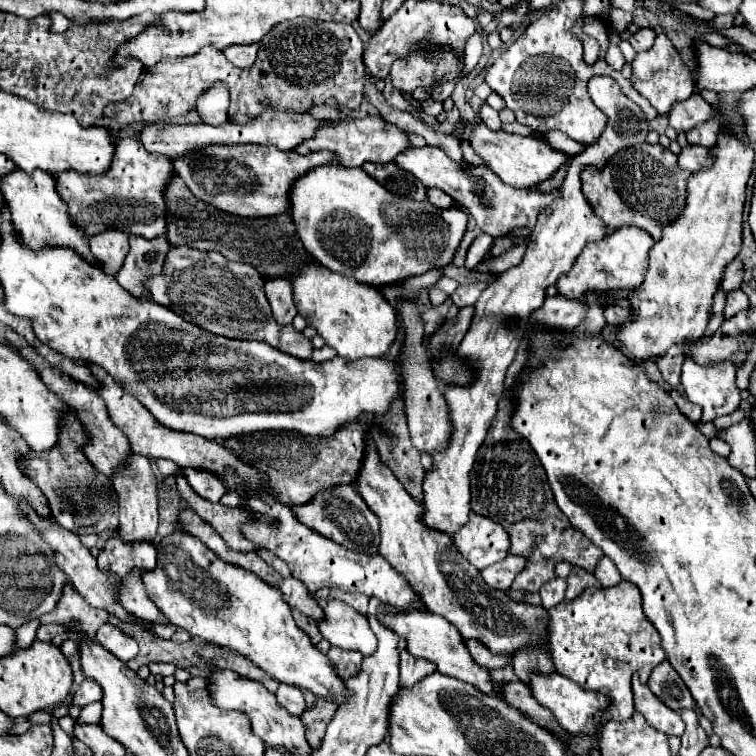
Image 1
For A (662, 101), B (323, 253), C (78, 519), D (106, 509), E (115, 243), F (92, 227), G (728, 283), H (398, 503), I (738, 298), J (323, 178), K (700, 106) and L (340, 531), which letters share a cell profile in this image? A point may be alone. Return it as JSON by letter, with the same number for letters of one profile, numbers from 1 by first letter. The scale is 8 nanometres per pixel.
{"A":1,"B":2,"C":3,"D":3,"E":4,"F":5,"G":6,"H":7,"I":8,"J":2,"K":9,"L":10}

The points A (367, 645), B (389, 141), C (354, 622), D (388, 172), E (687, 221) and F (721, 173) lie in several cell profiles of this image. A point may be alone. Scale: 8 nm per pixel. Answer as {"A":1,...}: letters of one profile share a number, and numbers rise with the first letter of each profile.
{"A":1,"B":2,"C":1,"D":3,"E":4,"F":4}

